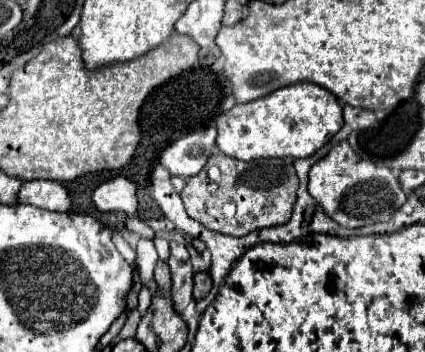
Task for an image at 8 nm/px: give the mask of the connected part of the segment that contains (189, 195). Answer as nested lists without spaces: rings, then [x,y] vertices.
[[[218,152],[208,158],[200,174],[186,180],[180,198],[186,212],[206,228],[230,236],[246,236],[258,228],[286,224],[296,202],[296,188],[296,170],[292,164],[286,164],[286,160],[268,158],[242,162]]]

